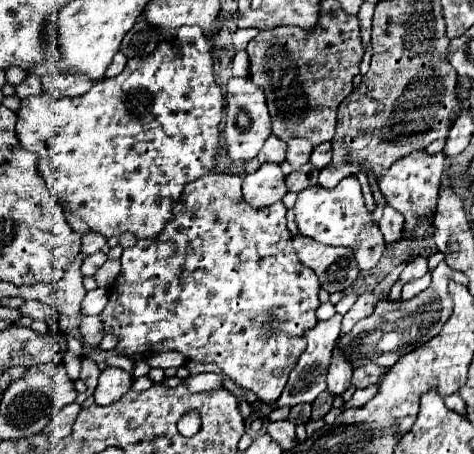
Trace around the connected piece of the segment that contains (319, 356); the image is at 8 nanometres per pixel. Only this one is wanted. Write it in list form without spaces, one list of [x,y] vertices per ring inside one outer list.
[[[335,313],[331,319],[327,321],[319,321],[315,327],[311,327],[309,331],[305,331],[305,341],[307,341],[307,347],[305,351],[301,353],[295,369],[291,371],[289,375],[289,381],[285,385],[285,391],[281,393],[281,397],[277,399],[275,407],[293,407],[297,403],[313,403],[317,399],[319,393],[323,393],[327,389],[325,385],[325,375],[327,375],[327,369],[331,365],[331,351],[333,351],[333,345],[335,345],[335,339],[339,337],[339,329],[341,329],[341,315]]]

